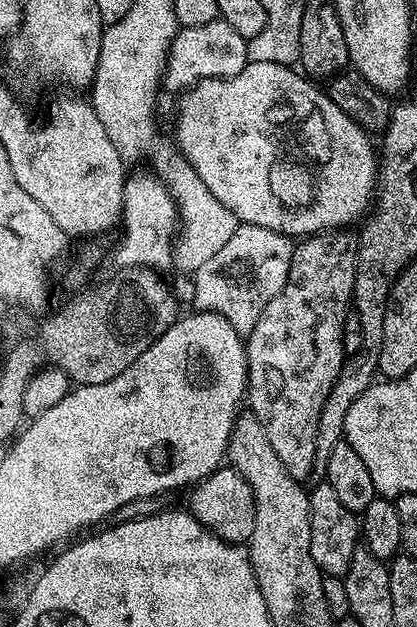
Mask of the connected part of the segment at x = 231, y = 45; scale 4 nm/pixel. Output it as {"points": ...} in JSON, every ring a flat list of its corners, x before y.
{"points":[[217,19,210,23,202,23,202,27,180,27,169,49,168,61,164,65,162,85,167,92,169,89,173,95,176,95,202,79,238,75,238,71,246,68,248,63,248,41,242,35,238,35,238,31,230,27,230,23]]}

